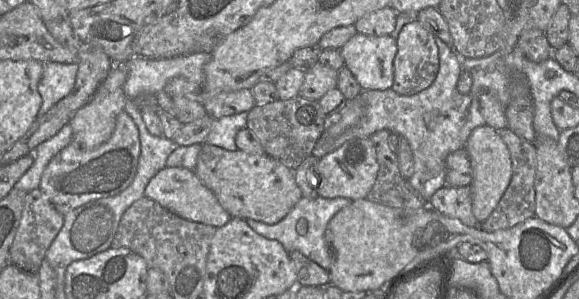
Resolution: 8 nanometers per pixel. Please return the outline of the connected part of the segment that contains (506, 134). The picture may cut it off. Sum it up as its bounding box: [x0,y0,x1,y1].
[480,127,537,232]

